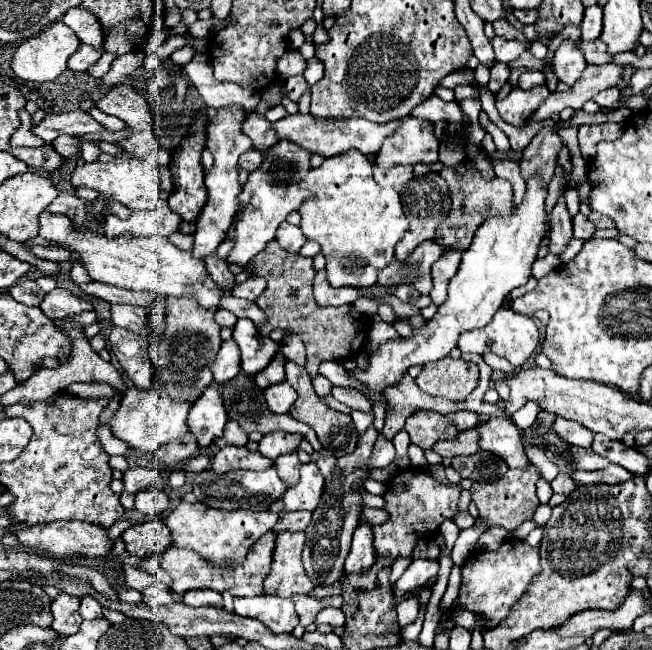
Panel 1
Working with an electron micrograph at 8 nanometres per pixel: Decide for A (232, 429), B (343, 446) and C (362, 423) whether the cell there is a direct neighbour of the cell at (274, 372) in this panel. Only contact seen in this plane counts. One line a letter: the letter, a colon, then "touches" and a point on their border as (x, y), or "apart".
A: apart
B: touches (285, 370)
C: apart

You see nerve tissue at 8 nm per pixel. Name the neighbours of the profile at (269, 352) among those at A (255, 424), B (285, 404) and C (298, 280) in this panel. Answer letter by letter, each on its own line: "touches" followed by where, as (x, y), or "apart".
A: touches (247, 374)
B: apart
C: touches (260, 334)

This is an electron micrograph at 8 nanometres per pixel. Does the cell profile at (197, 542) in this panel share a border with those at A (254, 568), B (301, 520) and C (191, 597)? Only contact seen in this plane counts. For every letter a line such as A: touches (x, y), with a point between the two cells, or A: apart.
A: touches (219, 565)
B: touches (274, 524)
C: apart

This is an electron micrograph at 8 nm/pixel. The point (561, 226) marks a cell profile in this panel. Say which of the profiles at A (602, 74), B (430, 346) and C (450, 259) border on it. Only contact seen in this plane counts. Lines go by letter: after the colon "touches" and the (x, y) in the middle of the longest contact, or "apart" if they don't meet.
A: apart
B: touches (549, 226)
C: apart

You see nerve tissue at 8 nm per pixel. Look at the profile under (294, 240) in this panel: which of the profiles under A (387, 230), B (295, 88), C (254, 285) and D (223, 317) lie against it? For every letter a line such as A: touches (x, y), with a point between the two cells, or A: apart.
A: touches (302, 233)
B: apart
C: apart
D: apart

